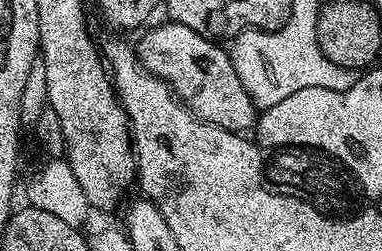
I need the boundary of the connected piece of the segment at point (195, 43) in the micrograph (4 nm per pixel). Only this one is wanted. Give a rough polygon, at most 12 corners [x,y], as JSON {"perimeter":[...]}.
{"perimeter":[[172,20],[135,46],[195,117],[245,134],[259,107],[224,45]]}

